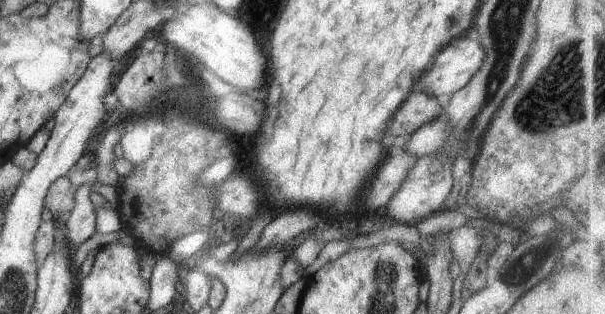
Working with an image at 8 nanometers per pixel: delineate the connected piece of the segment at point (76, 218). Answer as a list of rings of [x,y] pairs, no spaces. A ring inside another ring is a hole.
[[[86,183],[76,187],[73,195],[75,205],[69,211],[65,222],[65,243],[73,252],[97,231],[96,207],[90,198],[91,189],[95,184]]]

